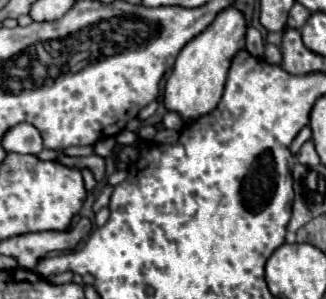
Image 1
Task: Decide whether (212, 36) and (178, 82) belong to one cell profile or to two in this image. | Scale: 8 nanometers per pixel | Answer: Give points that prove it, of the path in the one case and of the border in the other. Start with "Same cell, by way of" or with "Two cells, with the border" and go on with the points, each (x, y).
Same cell, by way of (186, 54)

